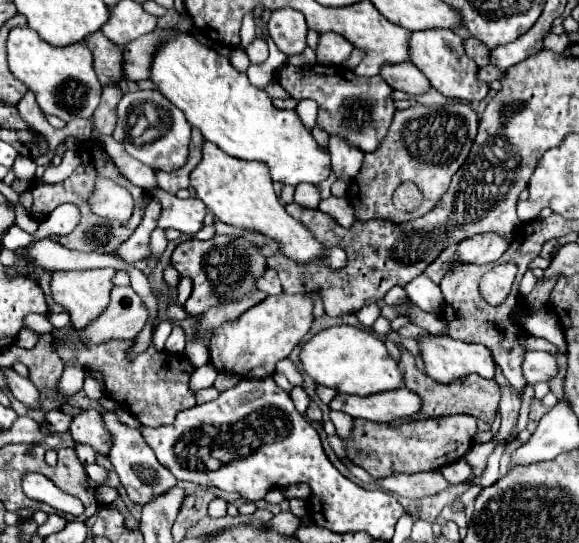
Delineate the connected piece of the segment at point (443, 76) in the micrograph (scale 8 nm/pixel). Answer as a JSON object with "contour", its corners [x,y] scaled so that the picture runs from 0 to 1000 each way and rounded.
{"contour":[[[743,53],[743,57],[712,61],[708,105],[712,105],[712,116],[739,142],[743,157],[756,164],[767,179],[819,190],[819,186],[832,186],[846,168],[843,153],[826,145],[826,120],[805,101],[801,72],[784,57]]]}

